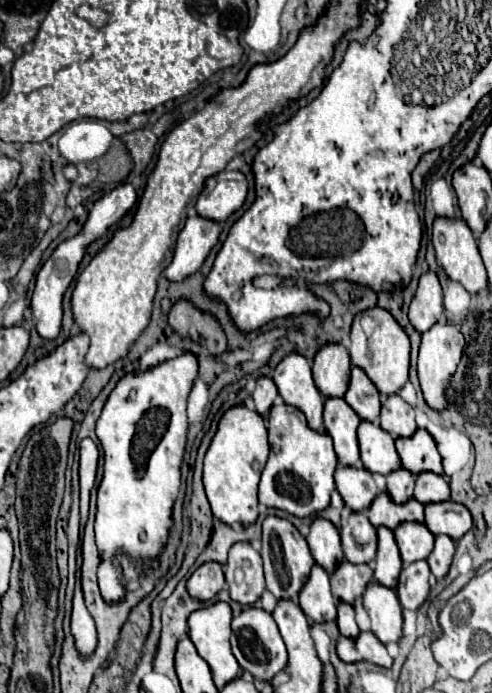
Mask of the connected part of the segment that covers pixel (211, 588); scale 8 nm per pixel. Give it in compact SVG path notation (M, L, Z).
M219 562L201 564L187 580L187 592L197 600L211 600L223 586L225 574Z

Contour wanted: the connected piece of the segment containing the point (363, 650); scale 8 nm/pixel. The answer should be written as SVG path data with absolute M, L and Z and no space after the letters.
M371 630L359 632L355 640L347 640L347 636L341 636L337 642L337 654L345 662L367 660L383 668L391 668L393 664L393 658L387 654L385 644L379 644L379 640L375 640L375 634Z

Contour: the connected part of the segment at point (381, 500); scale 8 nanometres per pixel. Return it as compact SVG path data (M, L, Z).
M381 492L365 514L375 528L395 528L397 524L409 520L423 522L423 504L419 504L417 500L407 500L407 504L391 504L391 496L387 496L387 492Z

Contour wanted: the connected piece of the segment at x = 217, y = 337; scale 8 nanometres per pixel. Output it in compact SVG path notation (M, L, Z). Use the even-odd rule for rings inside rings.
M177 300L169 312L171 328L181 336L195 340L203 338L213 356L221 356L227 350L227 336L221 322L211 312L199 310L191 300Z

